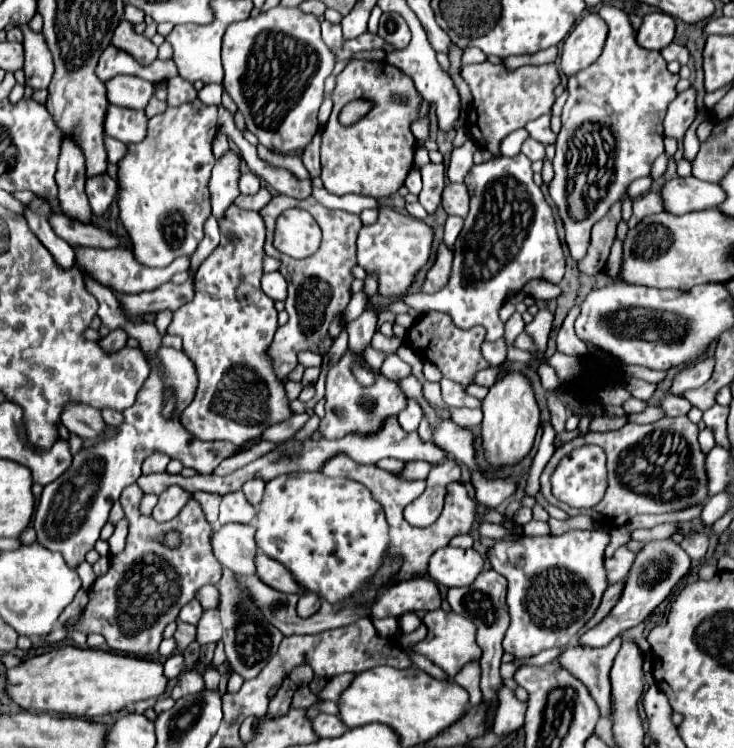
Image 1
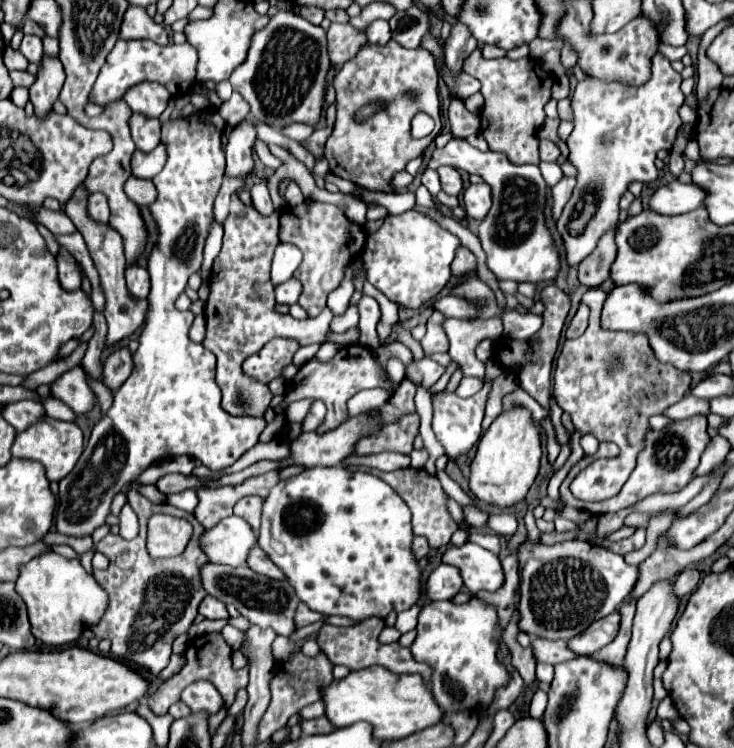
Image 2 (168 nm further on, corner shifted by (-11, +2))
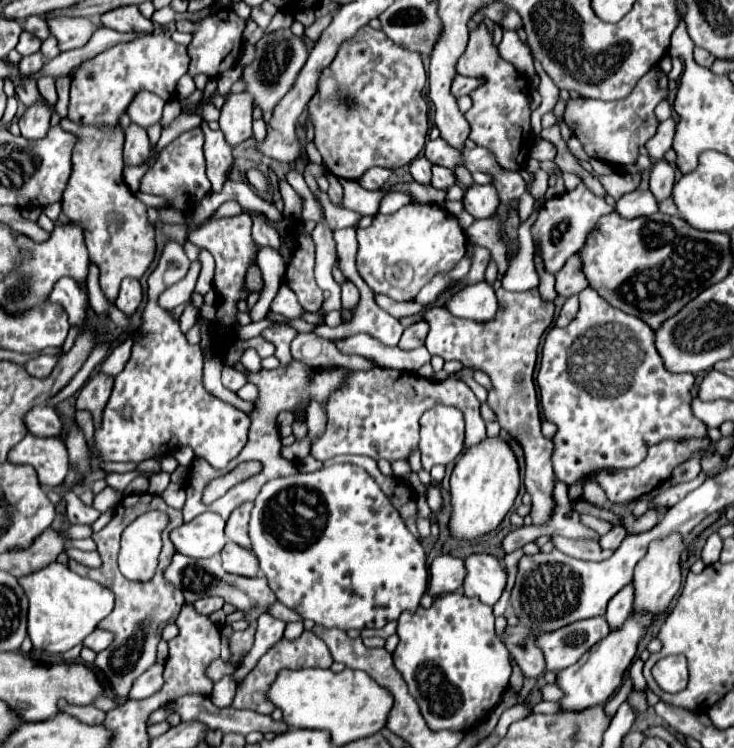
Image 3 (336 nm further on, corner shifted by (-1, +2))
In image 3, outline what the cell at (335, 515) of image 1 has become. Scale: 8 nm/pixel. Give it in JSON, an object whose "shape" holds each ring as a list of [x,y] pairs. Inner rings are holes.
{"shape":[[[334,464],[310,474],[302,472],[266,482],[252,508],[250,540],[252,552],[258,556],[260,568],[278,602],[304,620],[312,620],[324,628],[384,628],[388,622],[398,620],[402,612],[416,612],[428,588],[426,554],[420,540],[408,532],[404,520],[390,500],[386,500],[386,494],[378,488],[374,478],[354,464]],[[298,488],[316,492],[318,504],[314,506],[314,518],[304,518],[300,514],[302,506],[296,498]]]}

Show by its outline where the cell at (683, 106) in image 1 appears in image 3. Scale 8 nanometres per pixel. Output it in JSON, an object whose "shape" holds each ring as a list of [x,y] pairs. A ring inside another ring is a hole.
{"shape":[[[656,162],[650,172],[650,192],[658,202],[670,196],[674,186],[674,168],[668,162]]]}

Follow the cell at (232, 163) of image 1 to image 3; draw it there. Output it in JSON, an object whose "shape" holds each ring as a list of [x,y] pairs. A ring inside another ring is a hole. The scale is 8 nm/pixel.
{"shape":[[[250,92],[228,94],[220,110],[220,130],[224,132],[230,146],[238,146],[252,136],[252,110],[254,98]]]}

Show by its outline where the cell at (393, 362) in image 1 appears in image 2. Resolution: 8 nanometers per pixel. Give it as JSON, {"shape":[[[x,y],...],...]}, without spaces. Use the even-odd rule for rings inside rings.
{"shape":[[[424,356],[422,360],[414,358],[406,366],[406,378],[412,380],[416,386],[424,386],[424,388],[430,388],[432,384],[436,384],[442,374],[444,374],[444,366],[440,366],[428,356]]]}

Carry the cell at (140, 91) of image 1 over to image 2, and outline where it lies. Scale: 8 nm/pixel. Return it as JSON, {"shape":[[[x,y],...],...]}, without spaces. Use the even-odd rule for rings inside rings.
{"shape":[[[140,82],[134,88],[128,88],[124,100],[132,108],[132,112],[140,112],[150,118],[158,118],[164,110],[172,94],[156,82]]]}

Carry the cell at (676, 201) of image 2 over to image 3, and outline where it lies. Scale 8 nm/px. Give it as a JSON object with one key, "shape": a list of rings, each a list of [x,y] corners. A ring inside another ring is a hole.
{"shape":[[[634,190],[624,194],[616,206],[614,212],[618,212],[622,218],[638,218],[638,216],[650,216],[652,212],[658,212],[658,202],[654,200],[650,190]]]}

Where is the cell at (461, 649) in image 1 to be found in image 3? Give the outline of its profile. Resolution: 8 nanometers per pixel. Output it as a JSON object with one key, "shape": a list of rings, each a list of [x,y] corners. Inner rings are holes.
{"shape":[[[450,592],[446,596],[438,596],[428,610],[420,606],[414,614],[404,612],[398,618],[396,634],[400,642],[392,654],[394,666],[406,680],[408,690],[418,702],[420,712],[430,730],[468,732],[480,720],[488,718],[488,710],[498,704],[498,700],[508,688],[508,680],[512,674],[512,658],[510,652],[506,652],[506,646],[496,636],[494,614],[490,606],[466,596],[464,592]]]}

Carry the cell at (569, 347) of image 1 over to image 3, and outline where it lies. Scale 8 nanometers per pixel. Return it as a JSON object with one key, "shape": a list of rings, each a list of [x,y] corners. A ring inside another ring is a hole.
{"shape":[[[570,296],[570,298],[564,302],[562,310],[560,310],[560,316],[558,316],[558,320],[556,320],[556,326],[566,326],[566,324],[570,324],[570,320],[574,320],[576,312],[578,312],[578,298],[576,298],[576,296]]]}

